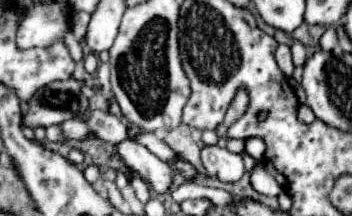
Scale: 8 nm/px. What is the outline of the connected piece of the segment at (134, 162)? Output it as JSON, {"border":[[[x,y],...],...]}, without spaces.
{"border":[[[124,139],[116,145],[116,151],[122,157],[122,161],[128,165],[128,169],[138,173],[156,193],[164,193],[170,189],[172,185],[170,165],[166,161],[160,161],[156,155],[152,155],[144,145],[132,139]]]}

